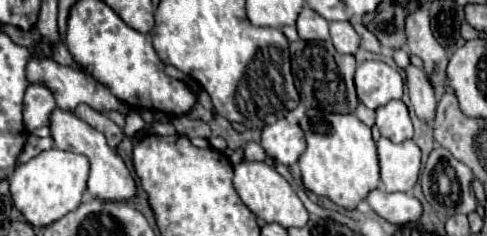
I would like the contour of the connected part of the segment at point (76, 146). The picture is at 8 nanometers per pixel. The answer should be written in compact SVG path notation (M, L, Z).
M64 110L52 112L50 132L56 142L56 148L84 154L90 160L90 176L86 182L86 190L90 192L92 198L98 198L102 202L130 202L136 196L136 182L134 182L132 174L128 172L124 160L116 154L116 150L112 150L106 144L104 134L100 134L98 130L92 130L92 126L88 126L84 120L76 118L76 114L64 112Z

